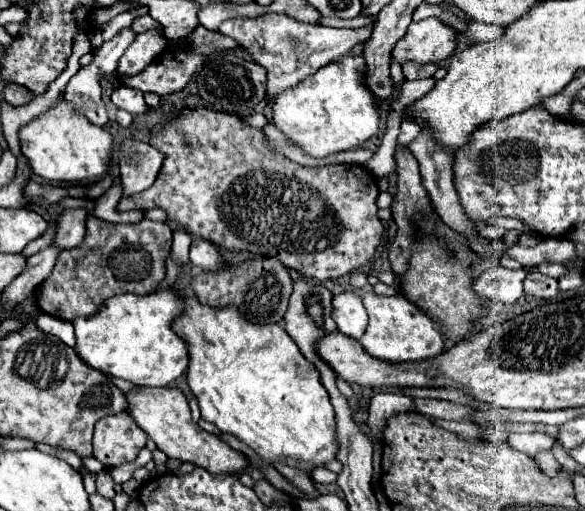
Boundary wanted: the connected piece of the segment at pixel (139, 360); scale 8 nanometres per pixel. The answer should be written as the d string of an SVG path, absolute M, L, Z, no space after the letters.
M174 290L108 298L96 314L72 322L76 336L74 350L84 364L112 378L124 378L136 386L166 386L182 376L188 366L186 344L172 332L172 322L178 314L182 314L182 302Z

